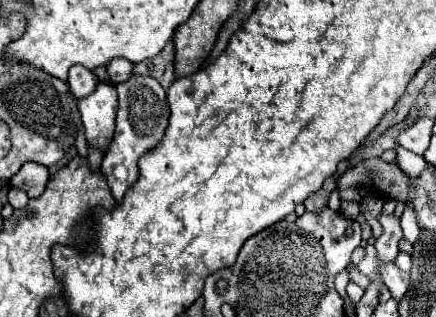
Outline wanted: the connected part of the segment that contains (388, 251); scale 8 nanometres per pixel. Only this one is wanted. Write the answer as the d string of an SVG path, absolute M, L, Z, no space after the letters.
M383 214L379 218L381 226L383 226L383 234L375 240L375 248L377 248L377 260L379 260L379 266L381 264L389 264L397 258L399 254L399 240L403 238L401 234L401 226L399 226L399 220L395 216L389 216L389 214Z

